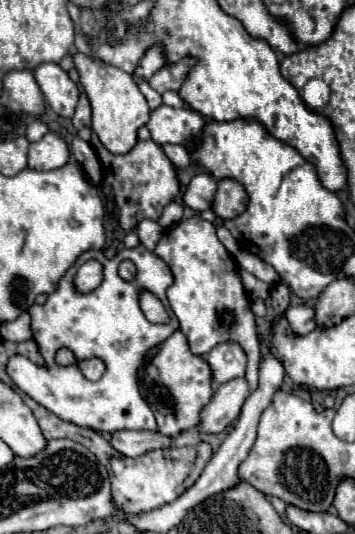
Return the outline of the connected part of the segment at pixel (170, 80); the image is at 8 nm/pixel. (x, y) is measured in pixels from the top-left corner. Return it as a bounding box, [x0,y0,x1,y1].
[149,56,197,92]

